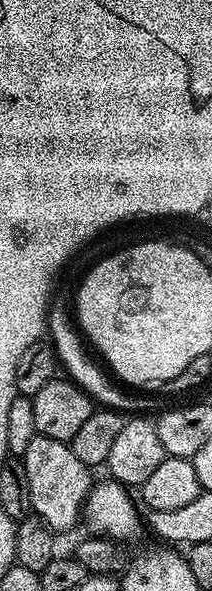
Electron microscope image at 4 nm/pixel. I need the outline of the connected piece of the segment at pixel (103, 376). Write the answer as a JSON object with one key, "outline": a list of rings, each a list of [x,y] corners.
{"outline":[[[54,304],[48,310],[47,333],[50,342],[55,349],[55,353],[59,358],[60,366],[64,369],[66,376],[71,379],[72,382],[78,384],[78,386],[82,388],[96,404],[110,410],[116,410],[120,413],[136,413],[139,415],[151,413],[147,411],[155,411],[154,413],[157,413],[164,408],[165,404],[163,404],[159,398],[153,395],[143,395],[147,393],[136,393],[125,390],[110,377],[110,374],[94,359],[94,356],[92,355],[91,357],[87,353],[88,348],[86,347],[80,332],[73,324],[70,312],[68,311],[67,313],[65,308],[59,305],[55,306]]]}

